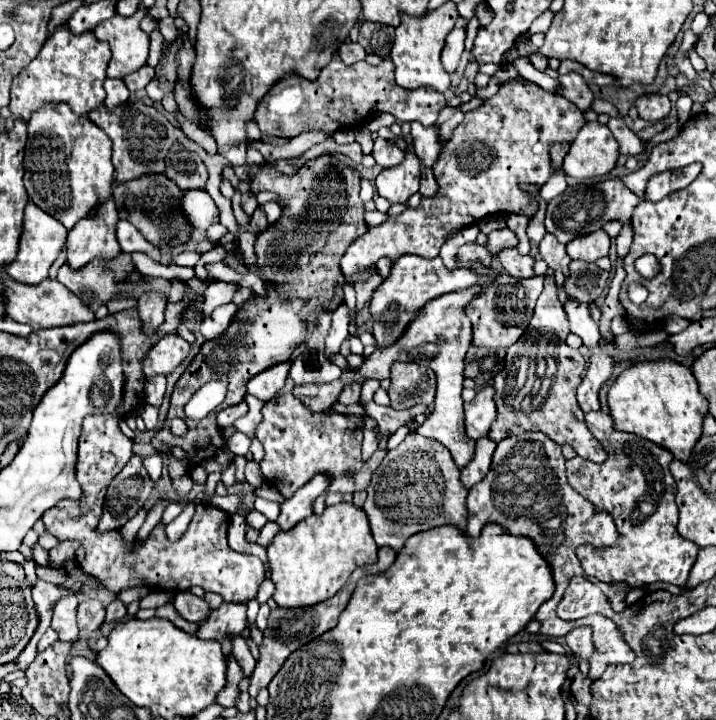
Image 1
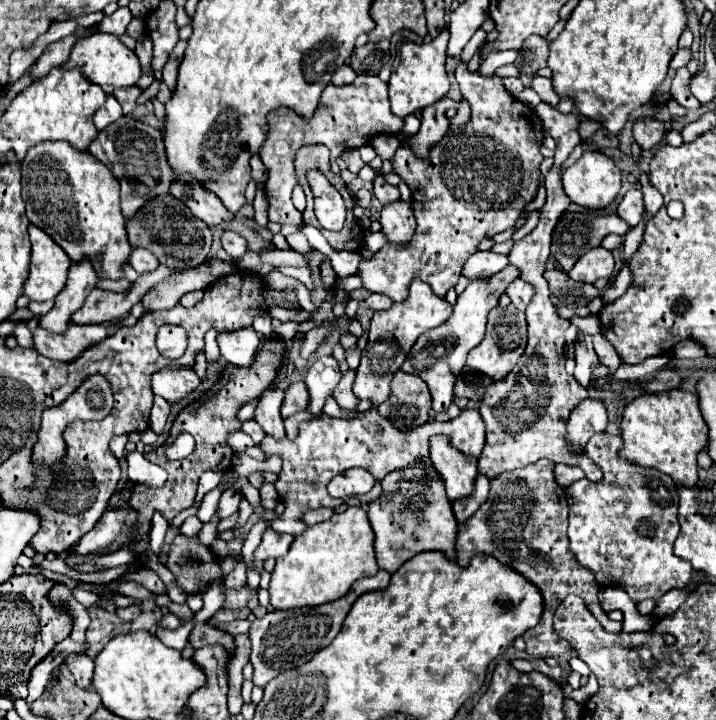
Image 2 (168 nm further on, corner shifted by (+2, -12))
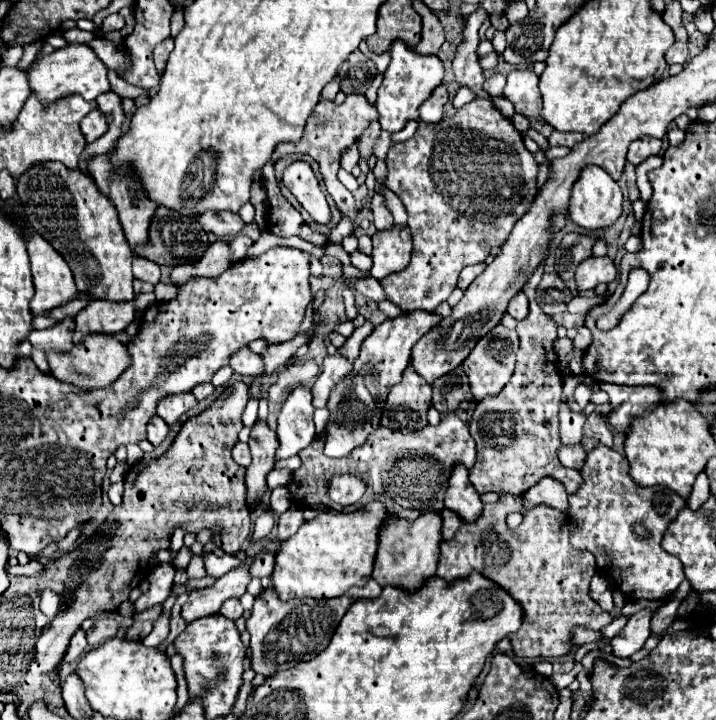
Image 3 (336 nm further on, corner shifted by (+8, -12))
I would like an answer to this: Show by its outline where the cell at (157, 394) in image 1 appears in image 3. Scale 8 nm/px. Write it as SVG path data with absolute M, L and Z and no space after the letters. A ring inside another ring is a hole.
M158 414L152 416L152 420L148 422L148 440L154 446L158 446L166 438L166 434L168 434L168 426L164 424L164 420L160 420Z

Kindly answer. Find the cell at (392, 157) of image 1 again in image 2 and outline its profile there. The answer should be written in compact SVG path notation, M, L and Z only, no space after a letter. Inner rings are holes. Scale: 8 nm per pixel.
M378 172L378 178L374 180L374 196L380 200L382 206L388 206L388 204L400 200L400 192L398 192L398 188L386 184L386 180L382 178L380 172Z

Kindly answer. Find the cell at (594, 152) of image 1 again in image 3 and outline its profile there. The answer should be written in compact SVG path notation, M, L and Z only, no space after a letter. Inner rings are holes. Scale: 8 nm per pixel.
M594 164L584 168L584 172L580 172L580 180L576 180L576 184L572 186L572 196L568 202L568 216L578 226L596 230L596 228L614 224L614 220L620 214L622 214L622 190L620 190L618 182L612 180L612 176L608 172L604 172L604 168L596 168Z

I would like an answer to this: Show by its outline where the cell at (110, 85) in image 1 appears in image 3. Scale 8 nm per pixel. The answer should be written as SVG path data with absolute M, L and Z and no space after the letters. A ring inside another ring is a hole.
M94 108L94 110L88 112L88 116L82 120L80 128L82 128L82 134L86 136L86 142L92 142L92 140L98 140L98 138L106 132L108 120L106 120L104 112L100 112L98 108Z

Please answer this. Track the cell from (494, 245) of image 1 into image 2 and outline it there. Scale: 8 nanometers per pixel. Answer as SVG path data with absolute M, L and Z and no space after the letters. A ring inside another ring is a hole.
M476 252L470 256L462 268L462 276L470 280L480 280L480 278L490 278L496 272L500 272L508 264L508 256L494 254L494 252Z

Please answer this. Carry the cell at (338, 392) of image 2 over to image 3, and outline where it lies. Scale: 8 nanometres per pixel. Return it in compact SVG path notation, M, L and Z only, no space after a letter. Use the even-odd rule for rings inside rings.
M340 354L334 356L326 356L324 364L322 364L322 372L318 374L316 382L314 382L314 406L316 408L324 408L332 388L344 378L348 376L348 372L352 370L352 364L342 358Z

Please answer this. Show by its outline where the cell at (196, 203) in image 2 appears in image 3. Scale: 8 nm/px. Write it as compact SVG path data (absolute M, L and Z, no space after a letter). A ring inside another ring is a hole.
M204 212L204 216L196 216L196 222L220 238L234 238L244 226L242 218L232 212Z

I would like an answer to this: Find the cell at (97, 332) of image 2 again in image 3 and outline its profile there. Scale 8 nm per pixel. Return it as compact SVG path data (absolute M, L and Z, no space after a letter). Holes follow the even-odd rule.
M88 336L84 344L74 344L72 352L46 352L46 358L52 376L84 390L110 386L130 364L126 346L118 342L114 336Z

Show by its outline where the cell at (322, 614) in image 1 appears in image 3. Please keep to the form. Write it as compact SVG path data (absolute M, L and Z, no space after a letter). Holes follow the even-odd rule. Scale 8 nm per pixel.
M374 578L368 580L366 586L362 588L350 588L340 598L330 598L330 600L312 600L312 598L302 598L302 600L290 600L282 602L276 598L274 590L266 590L262 598L256 598L254 608L250 618L246 620L246 630L250 632L250 650L252 650L252 670L256 674L262 674L264 678L272 676L274 672L290 670L296 664L314 658L320 650L324 650L338 628L338 622L346 614L352 602L360 598L374 598L380 596L382 588Z

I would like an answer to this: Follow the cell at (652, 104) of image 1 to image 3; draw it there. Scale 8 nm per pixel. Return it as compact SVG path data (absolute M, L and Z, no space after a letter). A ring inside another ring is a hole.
M644 136L640 140L634 140L628 148L628 162L632 162L636 166L652 154L660 154L660 148L662 148L662 140L656 140L652 136Z

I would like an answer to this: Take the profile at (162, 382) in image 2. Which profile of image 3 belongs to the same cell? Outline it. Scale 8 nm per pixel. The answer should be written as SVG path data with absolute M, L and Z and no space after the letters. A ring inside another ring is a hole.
M184 392L180 396L164 396L158 404L158 414L164 418L166 424L174 424L186 410L196 406L196 398L190 392Z

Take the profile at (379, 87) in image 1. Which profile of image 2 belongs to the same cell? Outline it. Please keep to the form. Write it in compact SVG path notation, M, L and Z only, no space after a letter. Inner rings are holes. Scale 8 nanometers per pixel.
M358 76L354 84L348 86L334 86L334 84L326 86L322 92L320 106L316 108L310 120L300 120L294 114L294 110L284 108L278 112L270 112L268 124L270 124L268 138L266 144L260 148L260 158L268 168L268 180L266 180L266 196L270 202L268 218L270 222L300 226L302 214L294 207L291 199L292 191L297 185L292 164L294 152L306 144L324 144L332 154L332 172L340 174L336 160L338 156L342 156L344 150L360 148L370 142L368 138L374 138L378 134L398 134L402 130L404 120L398 120L398 116L390 112L386 82L382 82L378 76Z

